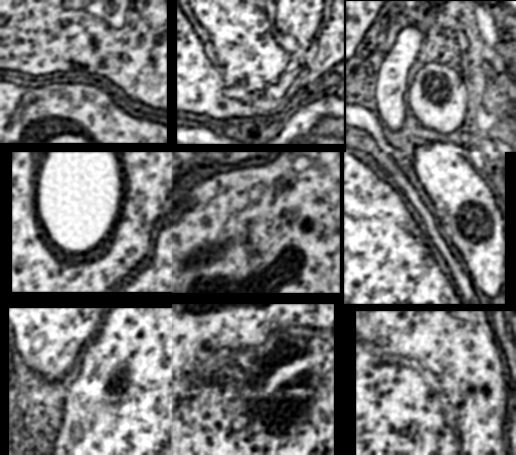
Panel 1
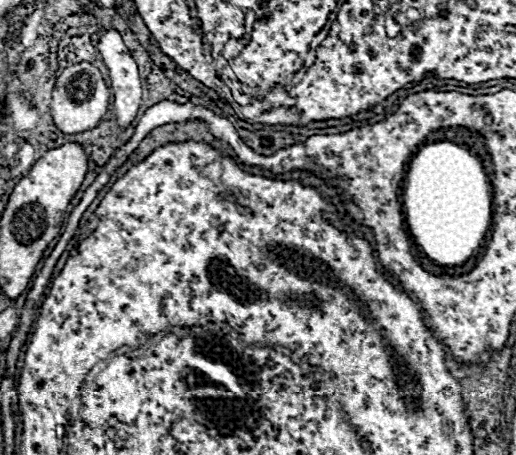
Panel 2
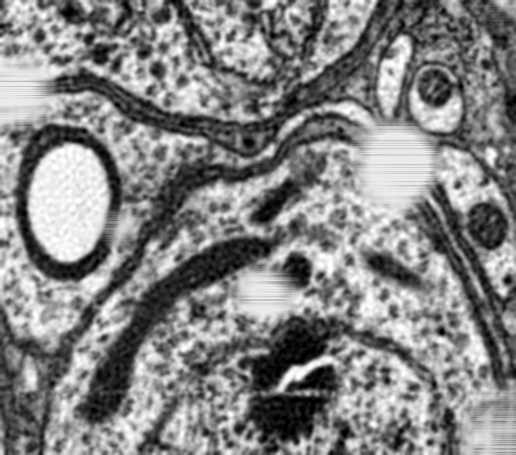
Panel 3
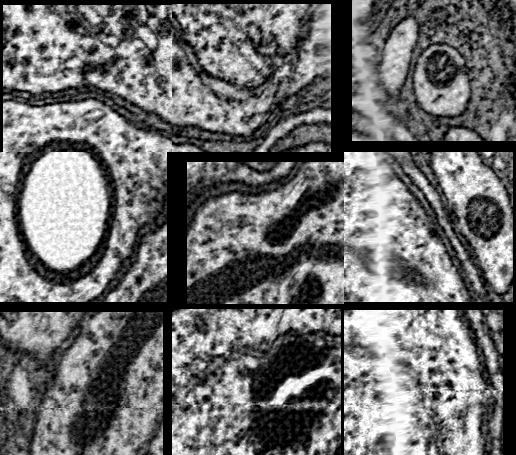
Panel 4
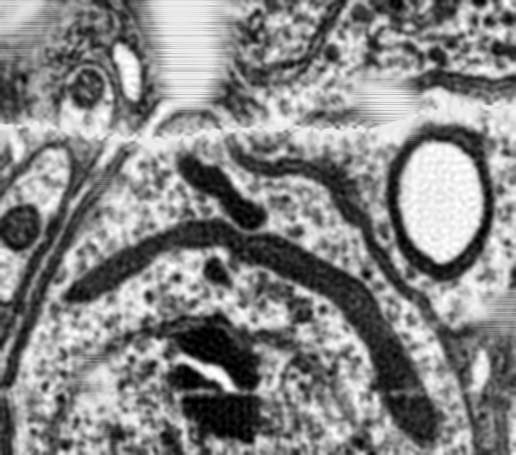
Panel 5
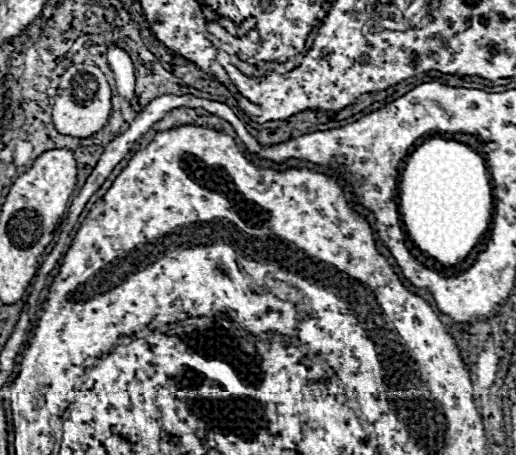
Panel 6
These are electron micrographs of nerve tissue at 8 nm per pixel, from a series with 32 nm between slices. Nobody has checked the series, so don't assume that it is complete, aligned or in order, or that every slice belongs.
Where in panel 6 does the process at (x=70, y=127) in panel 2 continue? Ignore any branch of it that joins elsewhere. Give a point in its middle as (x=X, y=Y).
(x=81, y=107)

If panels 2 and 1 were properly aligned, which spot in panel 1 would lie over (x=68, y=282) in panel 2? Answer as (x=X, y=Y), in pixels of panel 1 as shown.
(x=436, y=282)

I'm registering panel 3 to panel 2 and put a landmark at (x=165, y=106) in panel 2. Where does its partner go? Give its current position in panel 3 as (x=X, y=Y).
(x=350, y=106)

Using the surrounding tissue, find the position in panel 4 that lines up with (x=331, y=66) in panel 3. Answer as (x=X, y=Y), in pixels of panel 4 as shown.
(x=321, y=76)

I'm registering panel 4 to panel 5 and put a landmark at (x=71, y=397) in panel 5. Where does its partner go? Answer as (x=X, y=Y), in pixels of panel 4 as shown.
(x=423, y=396)

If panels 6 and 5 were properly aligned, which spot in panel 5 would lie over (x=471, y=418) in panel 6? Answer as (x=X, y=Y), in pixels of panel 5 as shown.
(x=465, y=418)

